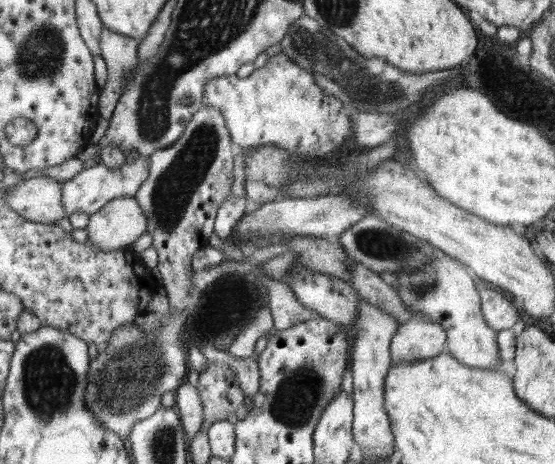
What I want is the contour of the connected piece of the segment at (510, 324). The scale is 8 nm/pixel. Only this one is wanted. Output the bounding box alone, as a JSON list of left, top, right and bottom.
[480,285,521,332]

